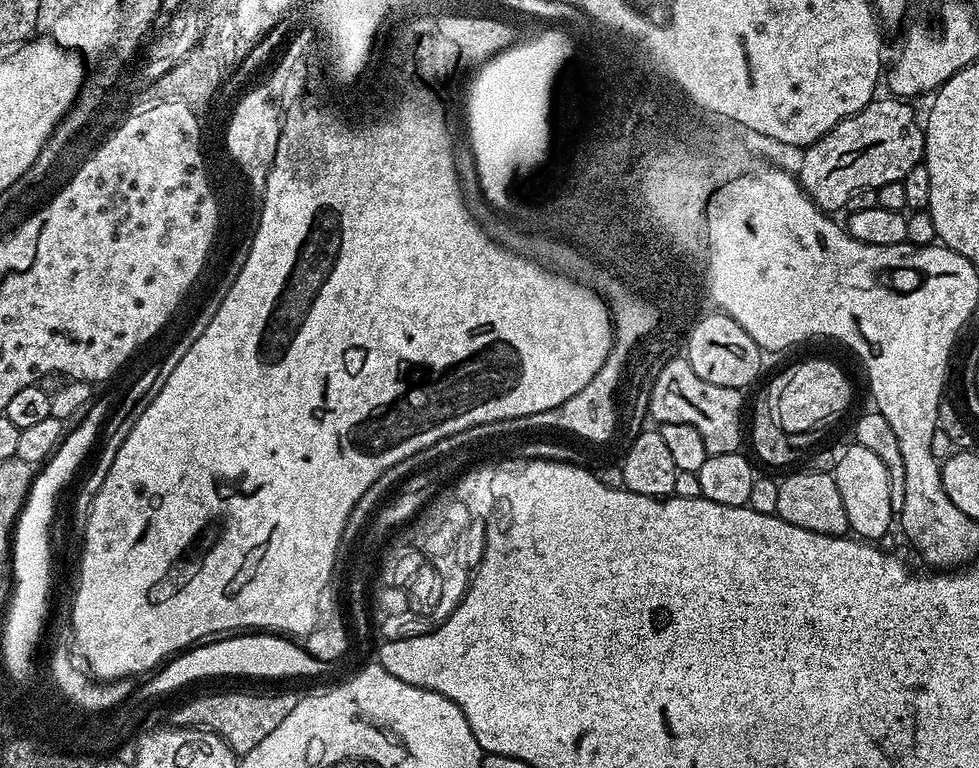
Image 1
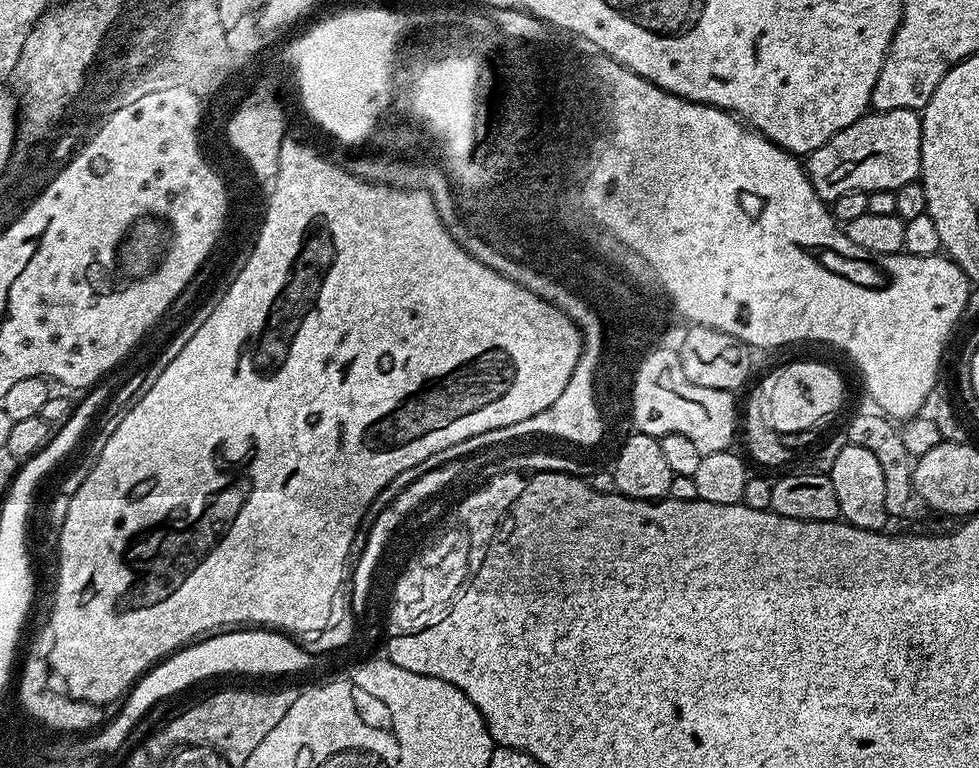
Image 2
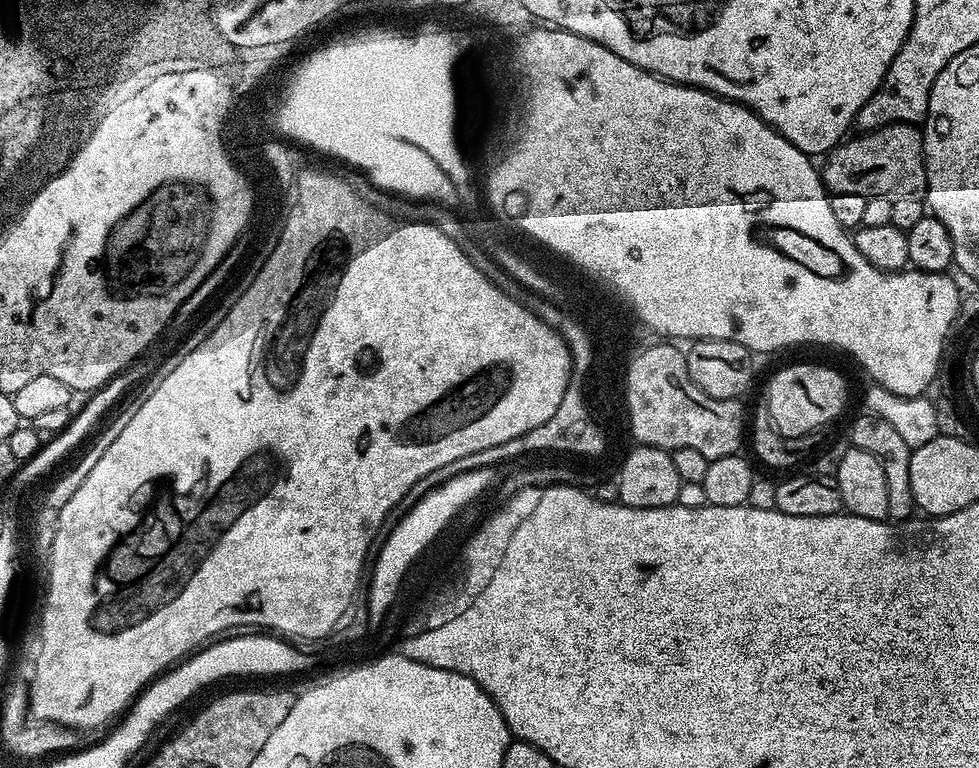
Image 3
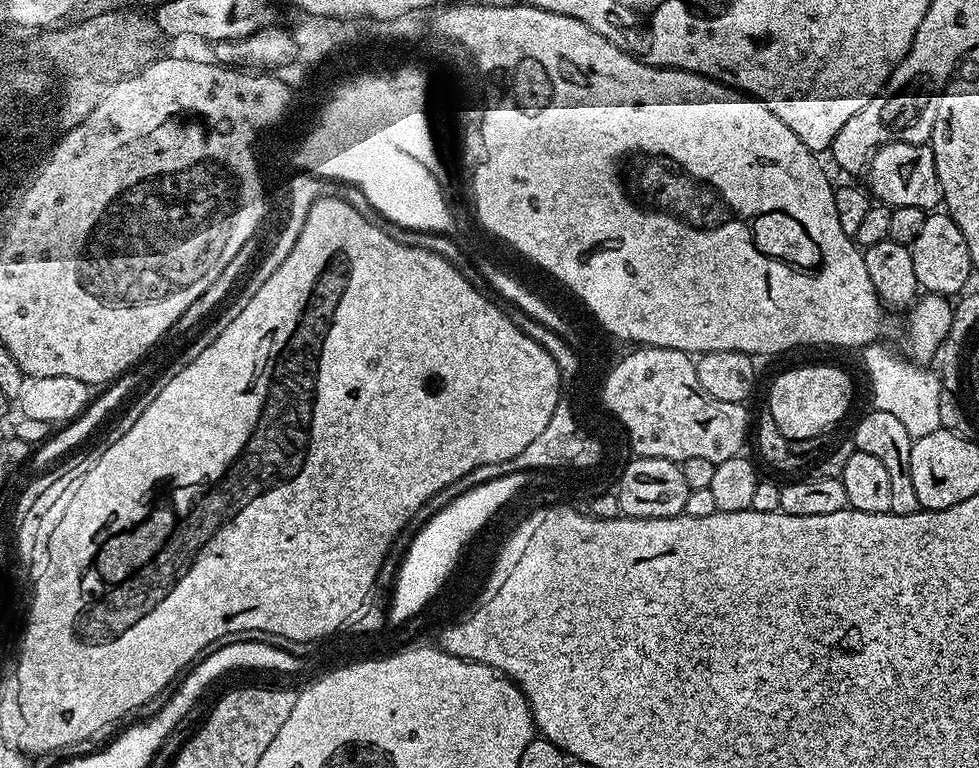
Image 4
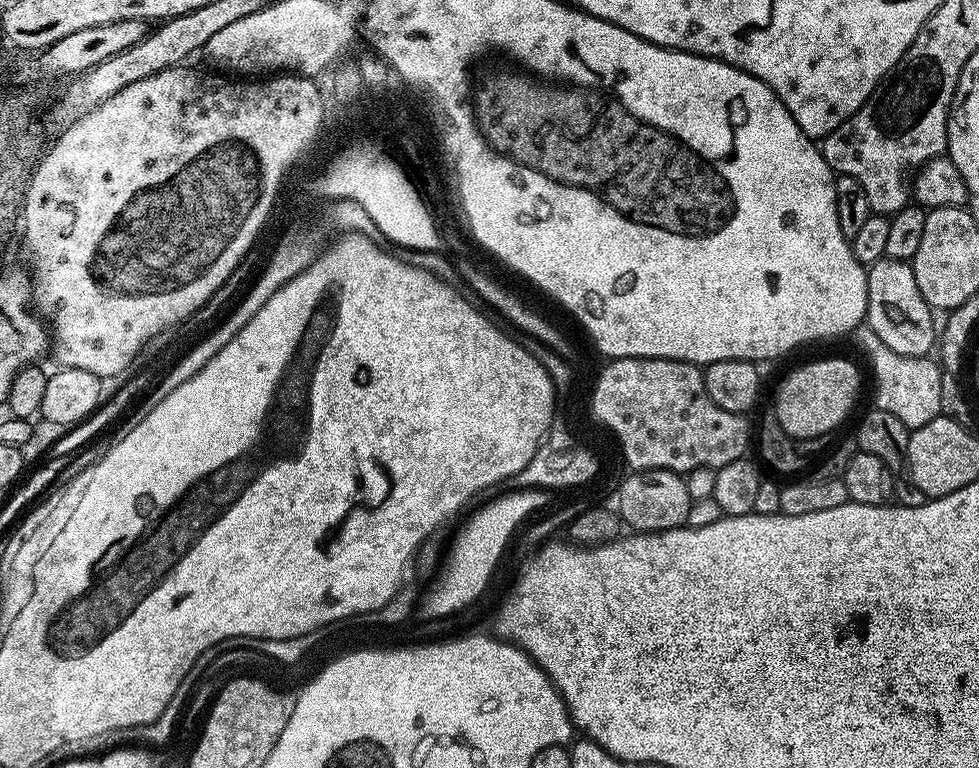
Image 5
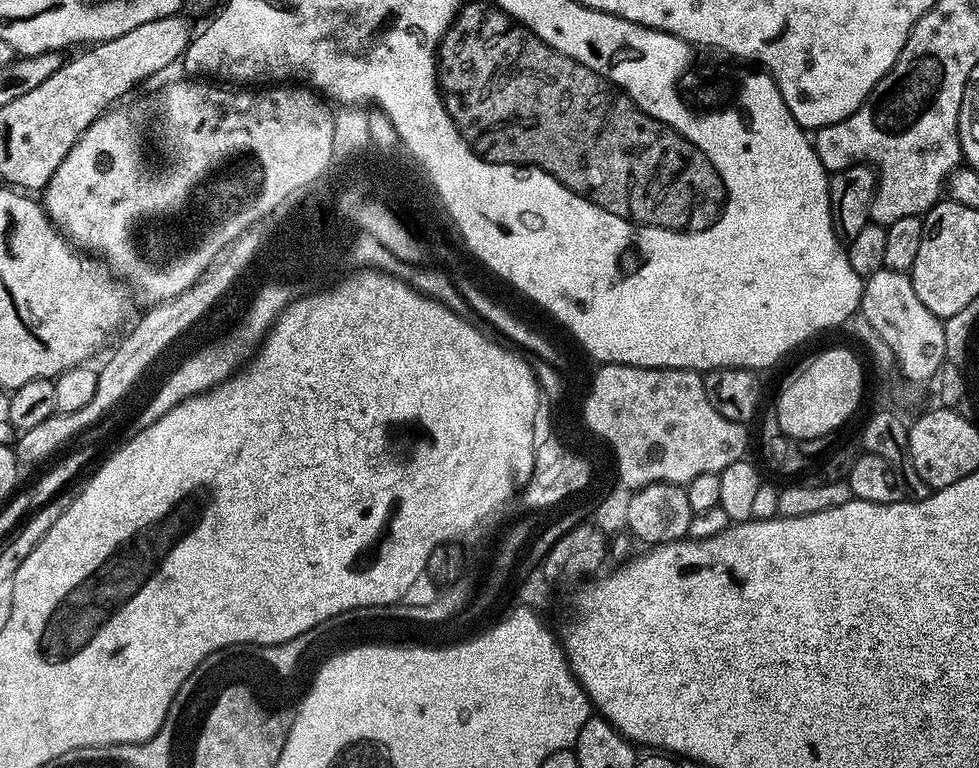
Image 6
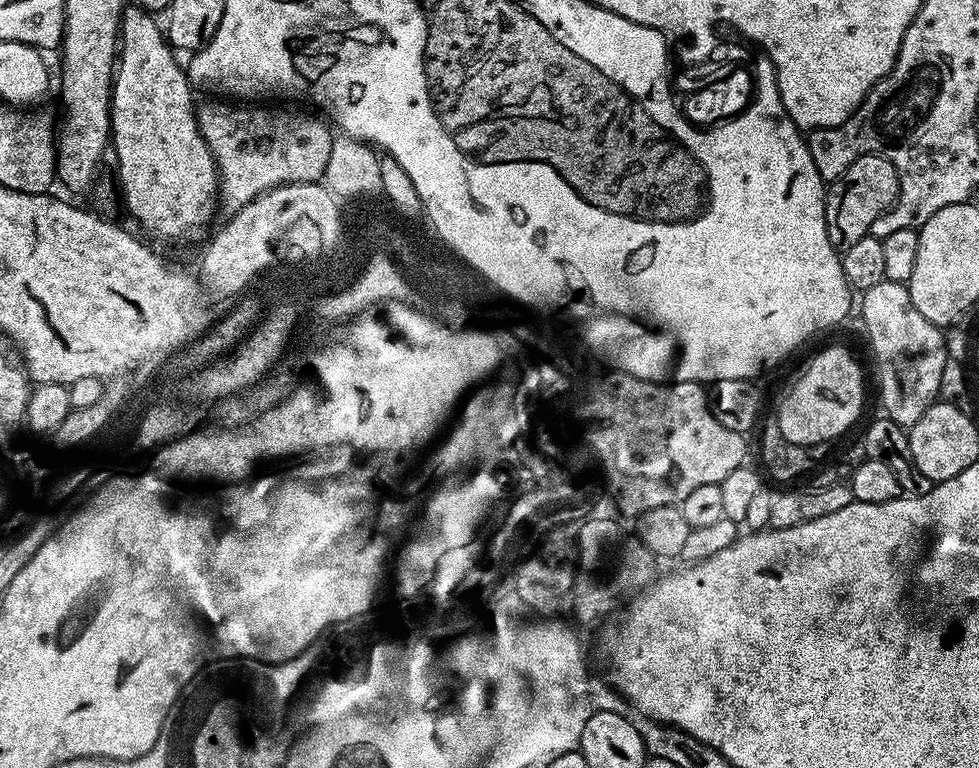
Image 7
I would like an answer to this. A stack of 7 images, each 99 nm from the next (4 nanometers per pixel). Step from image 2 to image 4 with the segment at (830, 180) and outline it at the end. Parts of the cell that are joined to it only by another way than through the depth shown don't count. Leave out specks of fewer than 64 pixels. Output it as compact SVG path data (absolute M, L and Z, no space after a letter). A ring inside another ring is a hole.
M889 140L881 144L872 154L866 169L868 184L866 188L879 203L892 208L898 206L918 206L925 210L936 210L941 207L942 197L938 170L934 166L934 154L931 143L911 144Z

